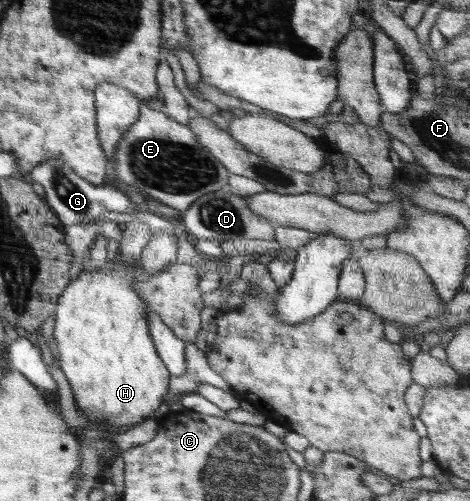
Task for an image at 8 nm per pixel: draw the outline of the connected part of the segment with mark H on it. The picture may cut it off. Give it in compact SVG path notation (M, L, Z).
M139 263L120 266L117 271L112 269L104 274L97 271L81 272L60 294L55 308L53 337L58 350L59 367L70 383L76 406L91 421L100 426L106 424L112 430L124 425L135 426L153 417L168 392L171 374L158 357L148 332L147 314L150 308L134 287L136 282L144 278L141 277Z

